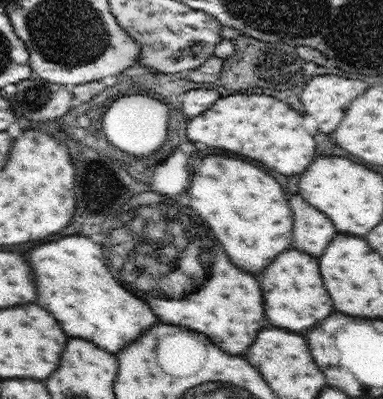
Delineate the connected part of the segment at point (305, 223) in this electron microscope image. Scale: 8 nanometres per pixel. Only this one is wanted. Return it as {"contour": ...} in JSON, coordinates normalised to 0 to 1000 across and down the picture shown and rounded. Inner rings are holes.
{"contour":[[[765,489],[755,509],[770,544],[760,619],[807,639],[843,639],[854,609],[880,584],[864,549],[854,549],[854,539],[843,539],[833,524],[812,519],[786,489]]]}

